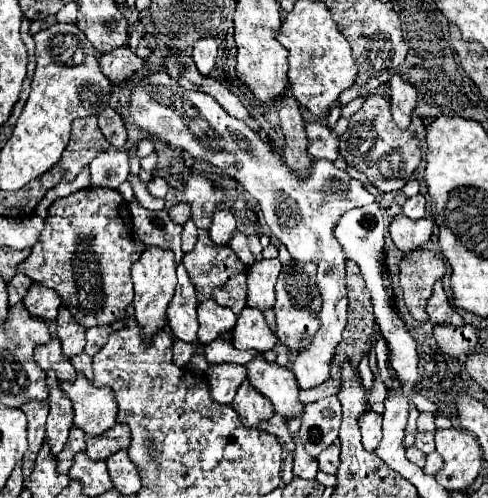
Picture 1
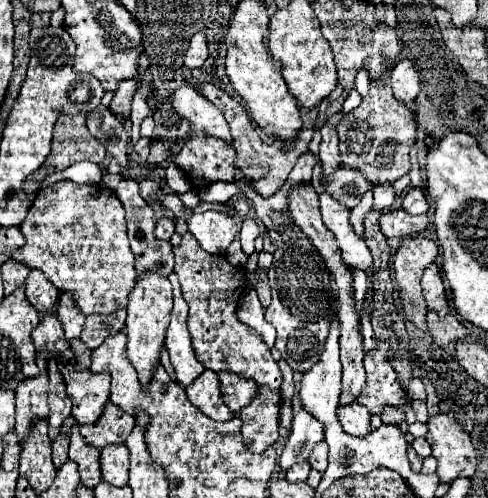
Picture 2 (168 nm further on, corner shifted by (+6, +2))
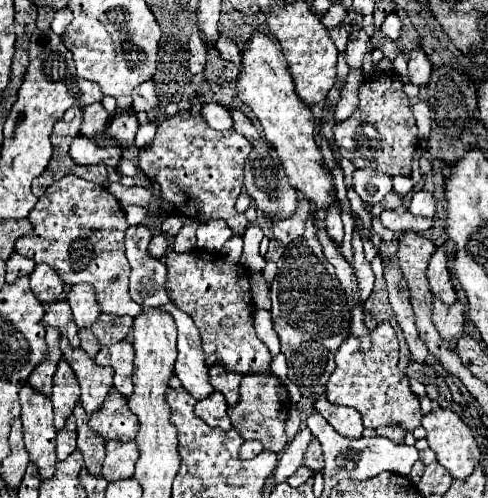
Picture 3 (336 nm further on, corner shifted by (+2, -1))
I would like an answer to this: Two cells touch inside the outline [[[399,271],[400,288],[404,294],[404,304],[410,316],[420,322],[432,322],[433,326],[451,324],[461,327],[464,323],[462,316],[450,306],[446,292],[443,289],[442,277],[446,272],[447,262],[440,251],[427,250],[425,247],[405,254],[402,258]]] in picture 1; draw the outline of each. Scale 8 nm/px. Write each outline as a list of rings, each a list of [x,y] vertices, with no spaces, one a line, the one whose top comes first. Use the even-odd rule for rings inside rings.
[[[422,247],[405,254],[399,264],[399,286],[410,316],[420,322],[429,321],[426,305],[432,296],[434,285],[442,280],[447,270],[445,257],[440,251]]]
[[[438,281],[434,285],[432,296],[426,305],[426,313],[428,313],[429,322],[432,322],[433,326],[451,324],[461,327],[465,324],[462,316],[450,306],[442,281]]]

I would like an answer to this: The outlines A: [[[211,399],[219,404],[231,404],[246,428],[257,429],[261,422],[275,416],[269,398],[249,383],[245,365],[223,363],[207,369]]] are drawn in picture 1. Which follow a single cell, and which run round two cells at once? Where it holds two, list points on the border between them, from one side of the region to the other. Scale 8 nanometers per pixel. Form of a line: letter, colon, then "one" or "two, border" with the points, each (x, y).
A: two, border (247, 379), (237, 388), (231, 403)

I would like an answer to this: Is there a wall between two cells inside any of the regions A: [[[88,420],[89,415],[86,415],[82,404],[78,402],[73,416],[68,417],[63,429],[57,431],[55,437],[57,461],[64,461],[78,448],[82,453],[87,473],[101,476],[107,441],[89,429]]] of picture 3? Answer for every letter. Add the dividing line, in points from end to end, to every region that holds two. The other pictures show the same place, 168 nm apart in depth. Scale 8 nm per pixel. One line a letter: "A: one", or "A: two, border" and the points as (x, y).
A: two, border (73, 415), (76, 426), (77, 447)

